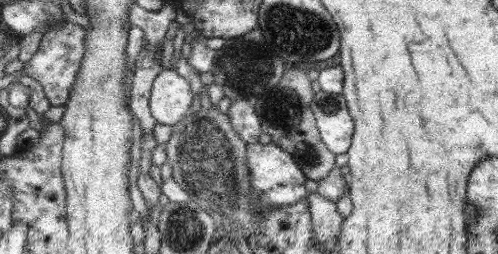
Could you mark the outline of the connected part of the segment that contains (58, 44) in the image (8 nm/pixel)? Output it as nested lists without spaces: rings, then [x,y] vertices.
[[[67,23],[58,27],[54,26],[42,35],[38,50],[34,52],[30,60],[23,62],[21,70],[24,75],[28,75],[40,83],[50,106],[62,106],[66,104],[66,100],[69,98],[84,54],[85,30],[82,27]]]

